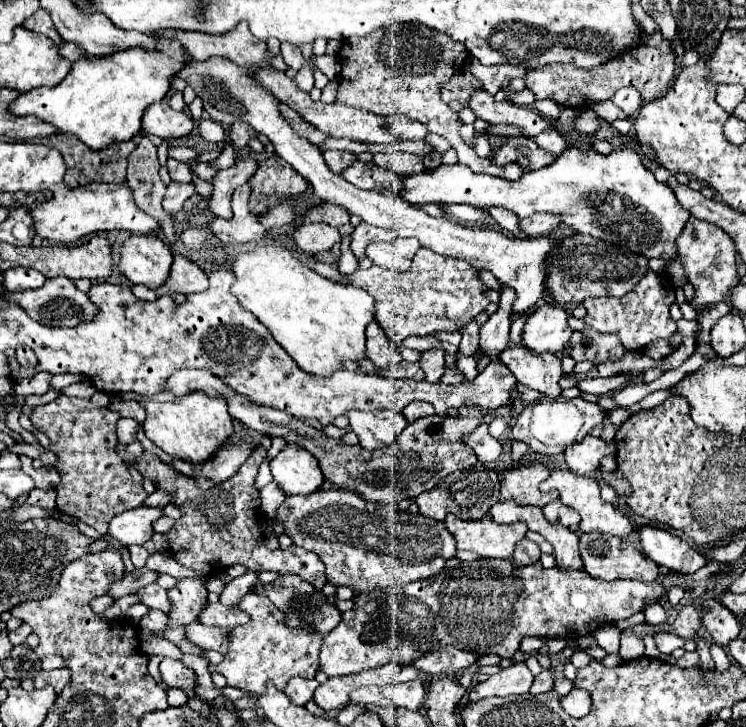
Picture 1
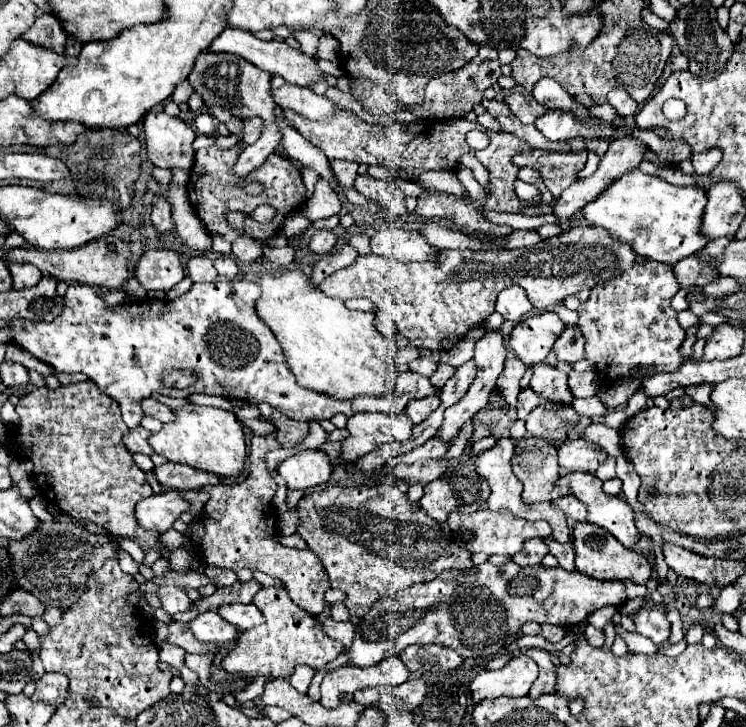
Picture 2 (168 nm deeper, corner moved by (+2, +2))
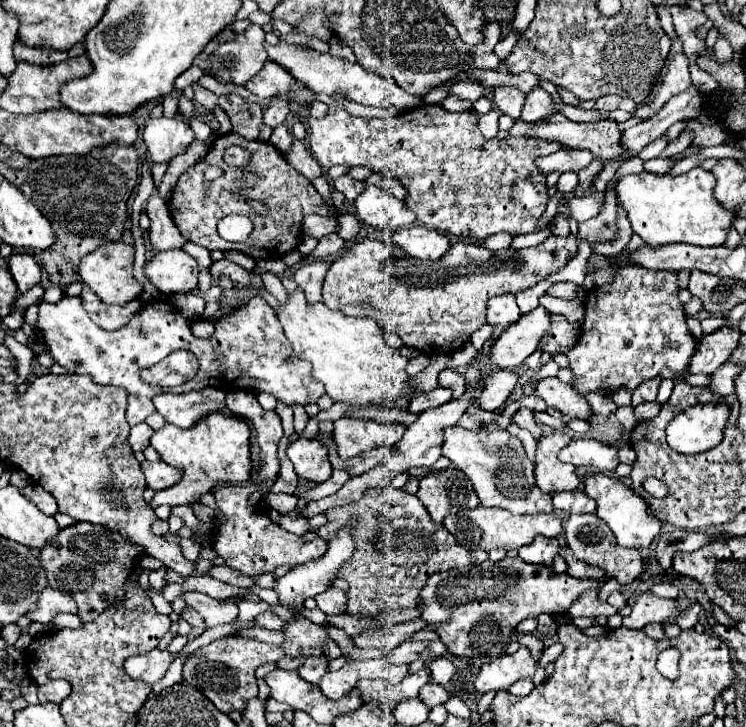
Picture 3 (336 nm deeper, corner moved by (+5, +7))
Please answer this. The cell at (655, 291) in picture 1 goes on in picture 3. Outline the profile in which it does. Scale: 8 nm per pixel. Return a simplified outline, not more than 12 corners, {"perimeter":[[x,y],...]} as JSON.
{"perimeter":[[619,268],[567,352],[577,392],[685,370],[675,272]]}

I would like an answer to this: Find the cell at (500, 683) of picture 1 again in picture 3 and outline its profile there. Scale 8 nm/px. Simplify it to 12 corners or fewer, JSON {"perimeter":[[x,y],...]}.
{"perimeter":[[527,648],[485,664],[475,690],[507,690],[537,670]]}

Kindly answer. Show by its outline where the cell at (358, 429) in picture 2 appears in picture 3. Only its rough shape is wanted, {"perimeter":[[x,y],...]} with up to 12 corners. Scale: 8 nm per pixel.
{"perimeter":[[339,418],[333,438],[343,460],[393,446],[403,424]]}

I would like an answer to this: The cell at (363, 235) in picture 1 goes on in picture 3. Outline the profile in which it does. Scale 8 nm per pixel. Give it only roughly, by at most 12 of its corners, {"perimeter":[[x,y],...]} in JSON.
{"perimeter":[[329,262],[303,264],[293,280],[309,304],[321,302]]}

